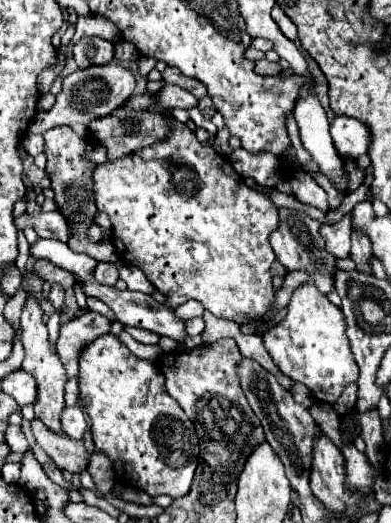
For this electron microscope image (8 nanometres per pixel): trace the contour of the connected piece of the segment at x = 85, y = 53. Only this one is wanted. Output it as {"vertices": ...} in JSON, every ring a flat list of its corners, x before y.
{"vertices":[[85,36,75,42,73,58,79,68,89,68,95,64,107,64,113,60,113,42,99,36]]}

